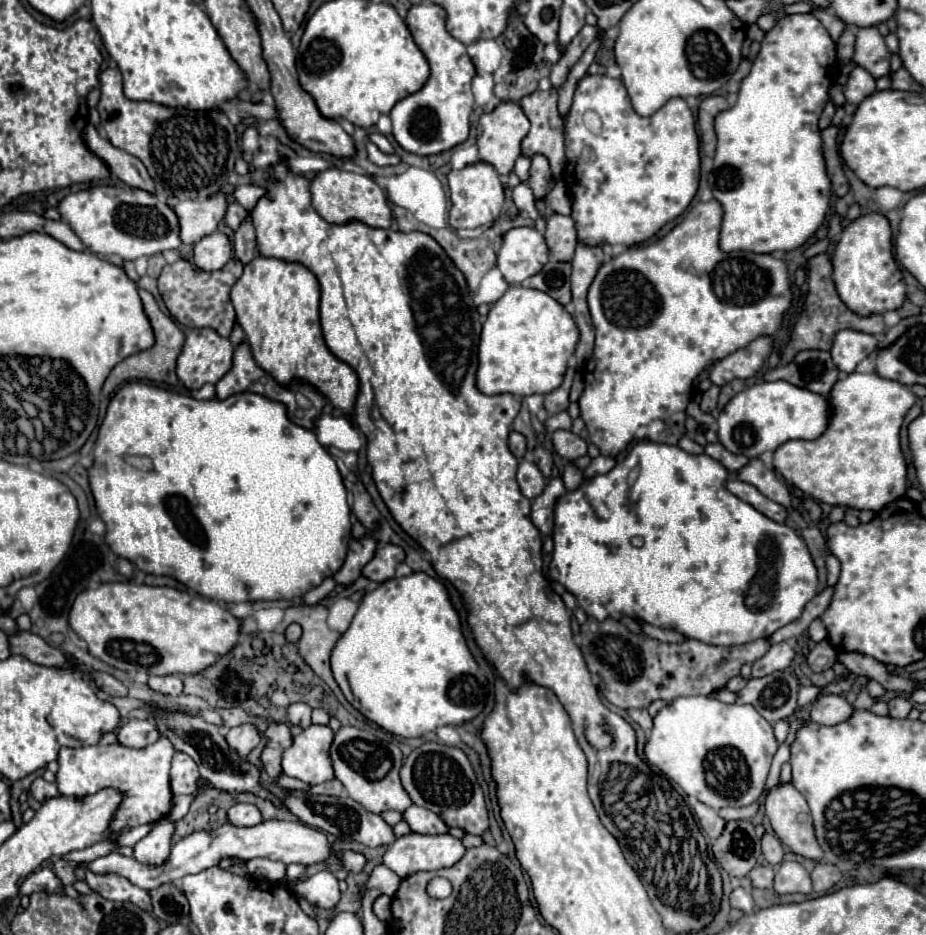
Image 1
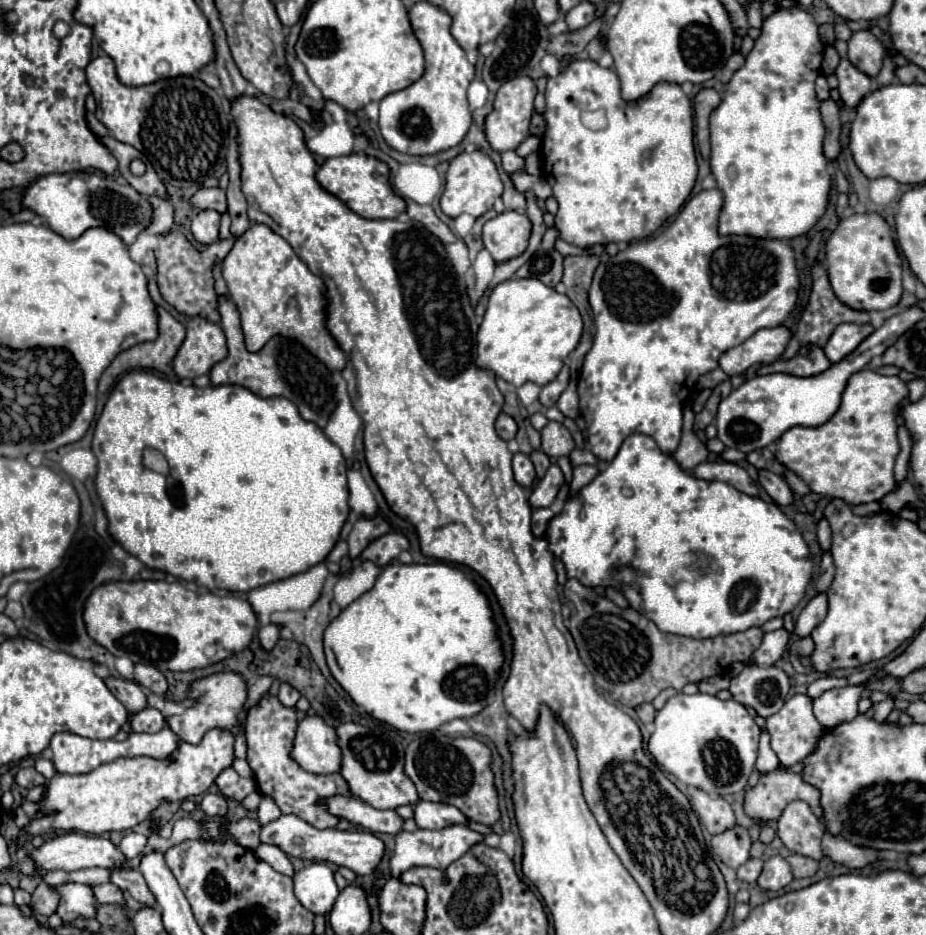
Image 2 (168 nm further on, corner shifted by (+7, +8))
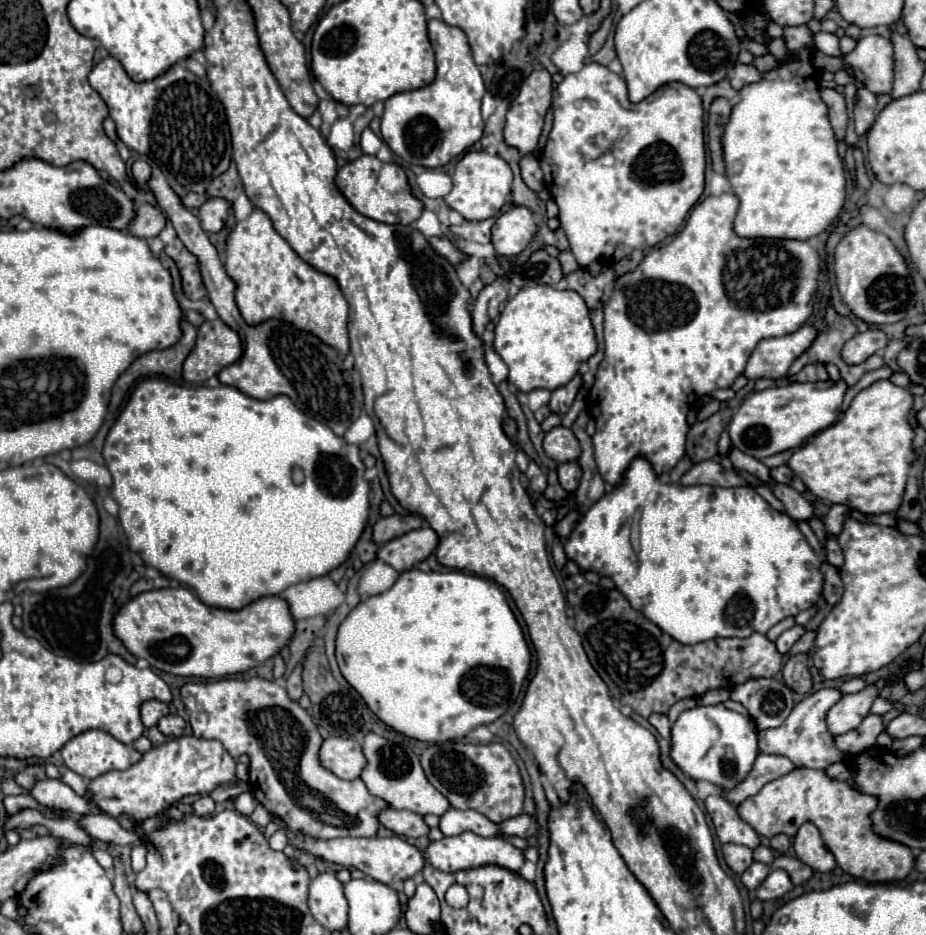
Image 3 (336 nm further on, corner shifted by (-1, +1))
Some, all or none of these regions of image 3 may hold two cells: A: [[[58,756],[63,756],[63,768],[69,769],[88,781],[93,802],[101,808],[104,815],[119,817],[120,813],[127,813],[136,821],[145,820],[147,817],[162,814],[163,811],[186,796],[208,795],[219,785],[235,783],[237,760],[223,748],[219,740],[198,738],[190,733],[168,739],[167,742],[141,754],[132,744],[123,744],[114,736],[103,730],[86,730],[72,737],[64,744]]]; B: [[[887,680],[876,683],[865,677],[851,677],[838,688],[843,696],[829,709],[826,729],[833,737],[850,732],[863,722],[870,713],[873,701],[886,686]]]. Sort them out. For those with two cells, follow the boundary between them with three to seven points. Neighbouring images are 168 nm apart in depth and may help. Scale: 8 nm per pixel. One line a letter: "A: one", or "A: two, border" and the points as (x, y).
A: two, border (142, 754), (137, 761), (125, 769), (110, 769), (88, 781)
B: two, border (869, 681), (862, 689), (843, 695)

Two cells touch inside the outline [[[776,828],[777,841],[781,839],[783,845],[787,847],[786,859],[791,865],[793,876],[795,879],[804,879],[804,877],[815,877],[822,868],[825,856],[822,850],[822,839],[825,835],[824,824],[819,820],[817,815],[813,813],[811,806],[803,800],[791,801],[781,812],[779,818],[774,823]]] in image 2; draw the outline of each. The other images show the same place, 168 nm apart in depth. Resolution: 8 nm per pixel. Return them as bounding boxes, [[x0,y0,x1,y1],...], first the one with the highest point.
[[774,800,825,862],[786,853,822,879]]

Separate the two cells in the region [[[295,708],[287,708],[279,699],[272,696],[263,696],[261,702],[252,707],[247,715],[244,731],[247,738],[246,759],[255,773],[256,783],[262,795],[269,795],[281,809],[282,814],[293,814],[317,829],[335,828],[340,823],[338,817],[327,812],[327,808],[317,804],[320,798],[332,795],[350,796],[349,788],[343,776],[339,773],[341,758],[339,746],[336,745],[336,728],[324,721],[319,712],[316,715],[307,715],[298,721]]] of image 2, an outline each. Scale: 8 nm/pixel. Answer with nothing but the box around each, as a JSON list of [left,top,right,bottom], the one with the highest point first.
[[243,696,350,829],[290,712,342,773]]

